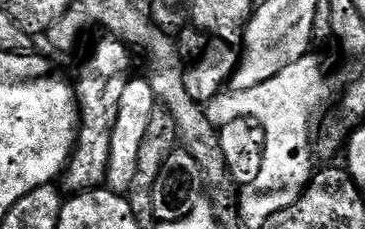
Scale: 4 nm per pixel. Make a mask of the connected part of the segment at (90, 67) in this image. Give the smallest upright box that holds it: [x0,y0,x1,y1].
[63,37,131,193]

